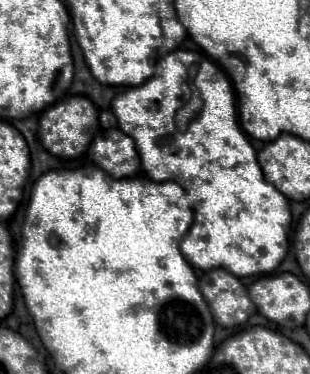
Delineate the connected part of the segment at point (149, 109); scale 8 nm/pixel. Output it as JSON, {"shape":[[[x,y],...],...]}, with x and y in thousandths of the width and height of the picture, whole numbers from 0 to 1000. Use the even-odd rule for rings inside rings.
{"shape":[[[552,136],[494,179],[487,211],[365,265],[365,302],[384,345],[442,382],[468,468],[487,484],[565,484],[623,521],[629,596],[584,650],[584,676],[623,714],[726,719],[765,741],[874,730],[900,714],[932,655],[932,532],[855,484],[823,398],[771,340],[739,206],[681,158],[629,136]],[[623,168],[642,168],[635,233],[661,281],[603,350],[577,356],[558,313],[603,270],[603,184]]]}

